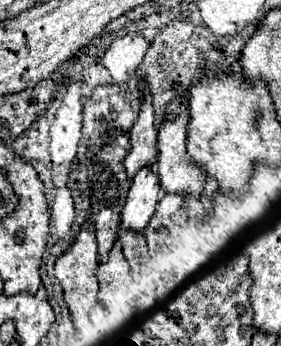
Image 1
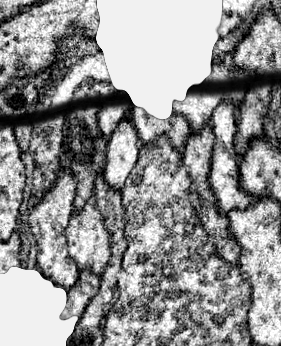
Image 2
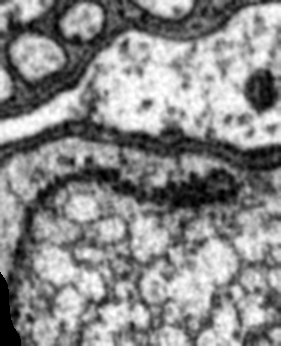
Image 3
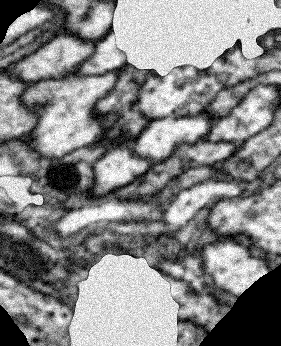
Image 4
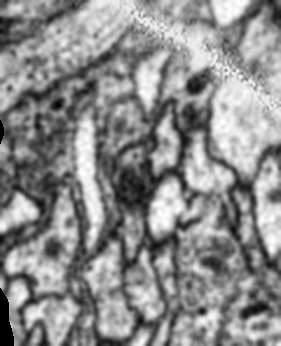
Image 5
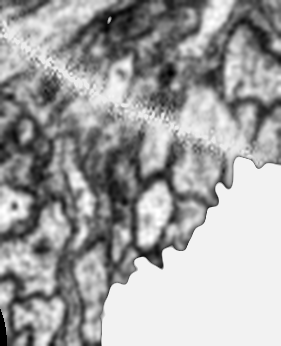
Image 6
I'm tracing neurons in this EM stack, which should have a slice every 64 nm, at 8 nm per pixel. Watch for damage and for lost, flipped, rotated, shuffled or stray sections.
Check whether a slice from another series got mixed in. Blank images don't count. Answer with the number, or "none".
3

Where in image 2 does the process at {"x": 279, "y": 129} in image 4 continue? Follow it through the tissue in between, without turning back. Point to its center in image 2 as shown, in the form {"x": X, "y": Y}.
{"x": 48, "y": 223}

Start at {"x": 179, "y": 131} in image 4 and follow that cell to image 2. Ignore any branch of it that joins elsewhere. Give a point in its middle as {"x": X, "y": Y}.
{"x": 124, "y": 146}

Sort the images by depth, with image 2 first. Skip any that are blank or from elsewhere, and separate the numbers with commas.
2, 1, 5, 6, 4

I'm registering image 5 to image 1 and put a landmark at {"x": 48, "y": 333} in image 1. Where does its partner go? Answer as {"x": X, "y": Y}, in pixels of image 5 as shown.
{"x": 75, "y": 326}

